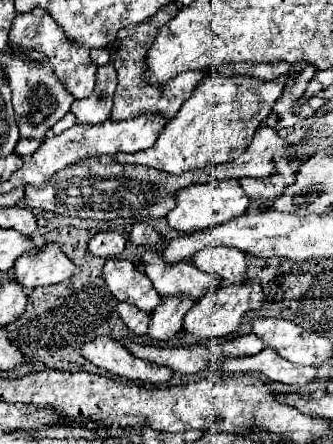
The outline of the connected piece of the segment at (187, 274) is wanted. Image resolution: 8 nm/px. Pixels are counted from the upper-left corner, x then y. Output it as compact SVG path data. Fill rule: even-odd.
M145 250L143 266L155 290L167 298L183 296L199 302L207 294L221 288L221 278L217 278L215 274L205 274L197 270L193 264L185 264L185 262L165 264L161 260L159 250Z

